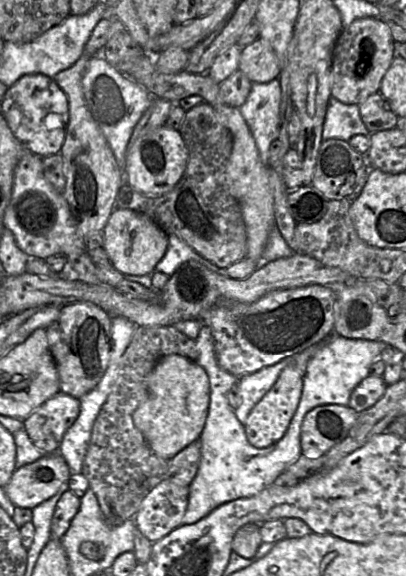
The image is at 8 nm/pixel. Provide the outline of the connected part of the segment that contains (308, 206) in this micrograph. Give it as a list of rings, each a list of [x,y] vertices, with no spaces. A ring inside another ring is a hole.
[[[301,186],[290,190],[287,202],[297,224],[313,224],[319,221],[327,210],[328,201],[313,186]]]

